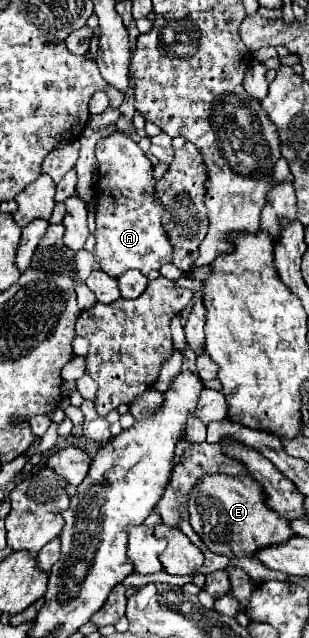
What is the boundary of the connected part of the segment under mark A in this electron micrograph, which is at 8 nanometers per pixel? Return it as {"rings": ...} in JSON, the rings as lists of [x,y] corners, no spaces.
{"rings":[[[113,132],[103,136],[95,154],[99,160],[97,180],[97,212],[95,212],[95,248],[93,256],[101,264],[101,270],[113,278],[119,278],[125,270],[141,270],[145,276],[151,270],[159,270],[171,262],[173,246],[161,228],[161,204],[153,200],[153,168],[137,142],[125,132]]]}

